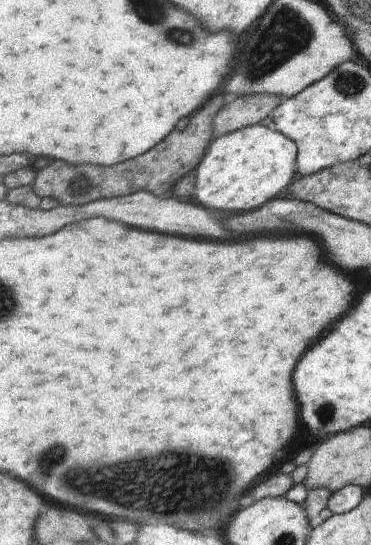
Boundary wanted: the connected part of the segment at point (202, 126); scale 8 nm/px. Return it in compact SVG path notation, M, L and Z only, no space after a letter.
M219 91L206 101L190 118L185 130L172 130L163 141L144 154L118 165L73 165L54 159L35 174L35 190L41 199L52 197L60 205L83 205L108 196L122 196L136 191L148 191L164 197L184 175L195 170L208 150L213 136L213 118L226 104L228 94Z

